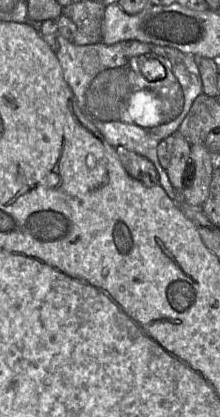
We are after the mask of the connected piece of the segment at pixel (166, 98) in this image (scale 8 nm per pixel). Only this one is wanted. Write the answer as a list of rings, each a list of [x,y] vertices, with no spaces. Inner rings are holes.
[[[58,32],[42,37],[56,54],[63,77],[82,113],[114,149],[123,146],[149,159],[158,172],[159,185],[170,199],[177,202],[179,192],[172,187],[167,171],[160,164],[157,147],[163,139],[178,132],[194,100],[203,93],[202,80],[194,56],[172,47],[137,40],[121,41],[113,45],[103,43],[76,45]]]

